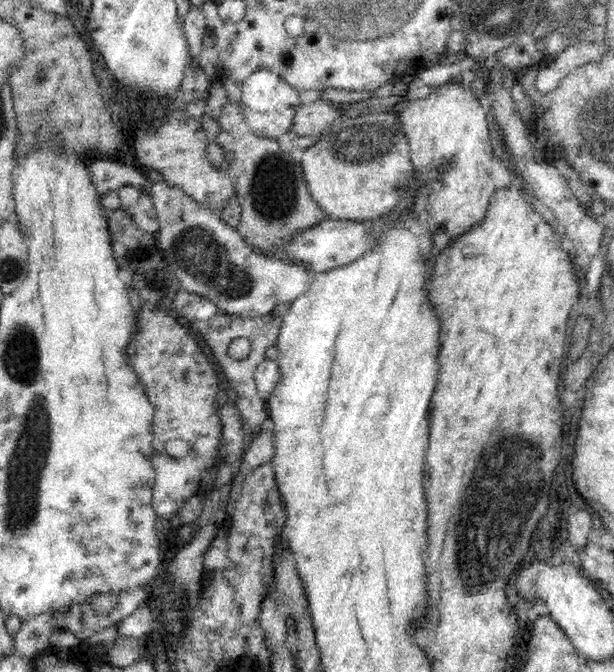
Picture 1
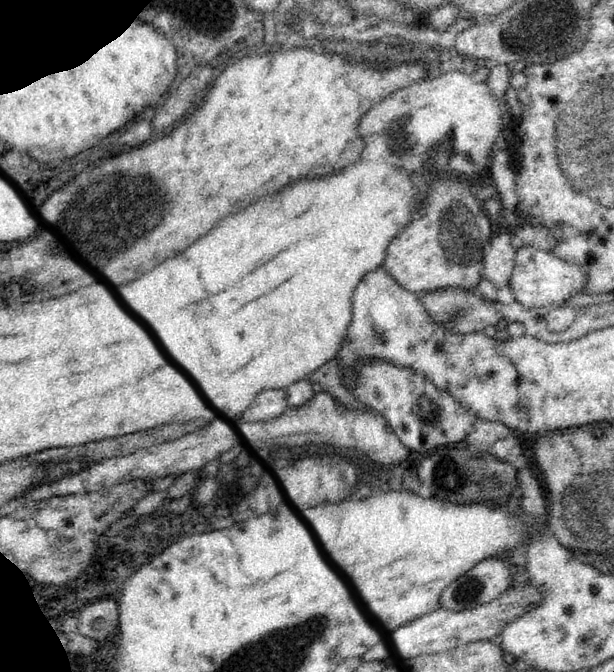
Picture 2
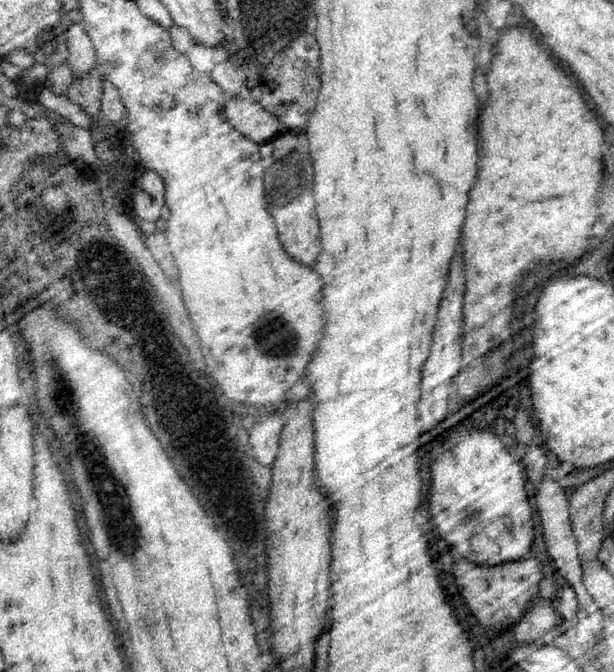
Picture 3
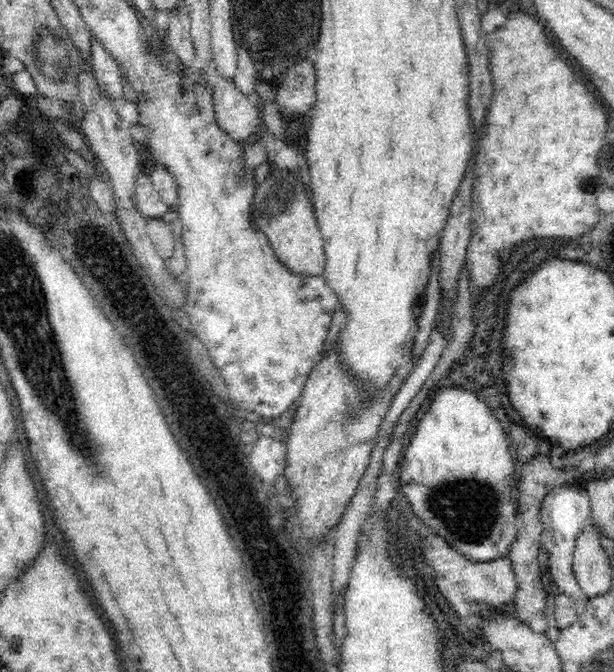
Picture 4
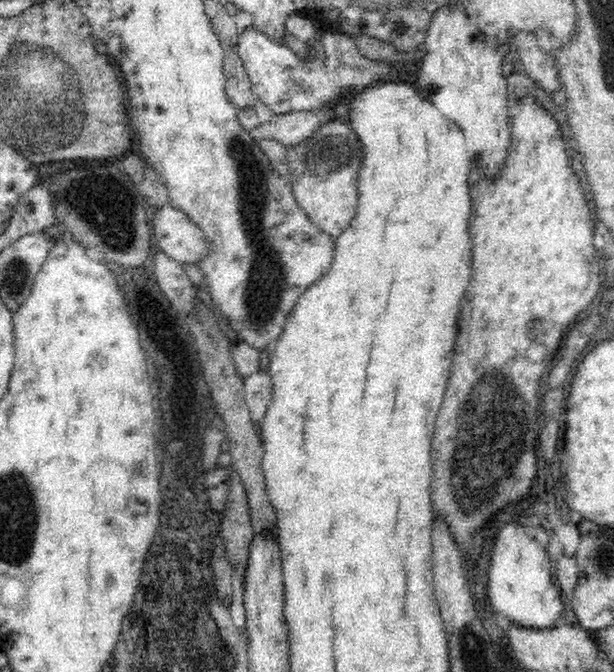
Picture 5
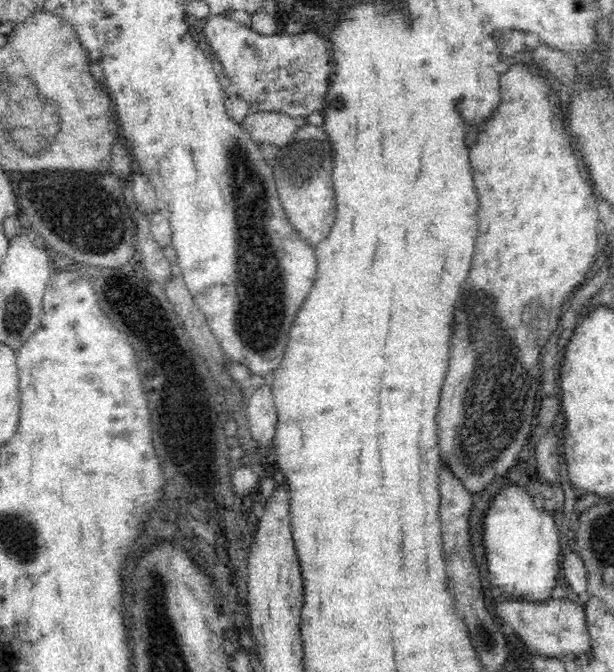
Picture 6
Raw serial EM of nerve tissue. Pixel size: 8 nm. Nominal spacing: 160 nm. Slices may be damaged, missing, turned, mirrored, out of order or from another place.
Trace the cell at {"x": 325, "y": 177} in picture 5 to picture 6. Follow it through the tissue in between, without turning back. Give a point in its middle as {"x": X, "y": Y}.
{"x": 303, "y": 169}

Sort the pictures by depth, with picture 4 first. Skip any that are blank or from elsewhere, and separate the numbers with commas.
4, 3, 6, 5, 2, 1

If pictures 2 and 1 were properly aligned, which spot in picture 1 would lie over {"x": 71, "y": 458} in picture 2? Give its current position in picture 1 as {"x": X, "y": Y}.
{"x": 287, "y": 609}

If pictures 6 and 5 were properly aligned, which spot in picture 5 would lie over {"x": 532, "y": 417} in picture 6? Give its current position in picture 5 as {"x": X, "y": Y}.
{"x": 527, "y": 429}

